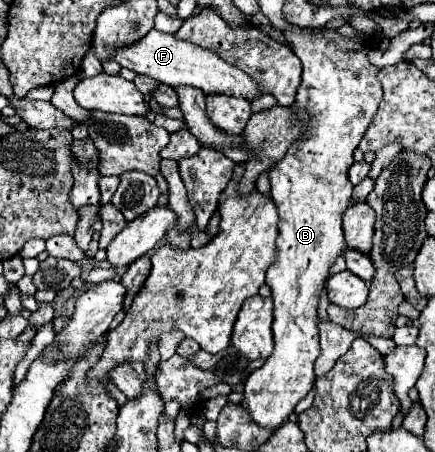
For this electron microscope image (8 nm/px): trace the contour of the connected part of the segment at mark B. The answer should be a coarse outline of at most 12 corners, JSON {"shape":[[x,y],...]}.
{"shape":[[284,34],[304,136],[268,172],[274,352],[240,406],[268,430],[312,390],[318,294],[380,100],[370,46]]}

